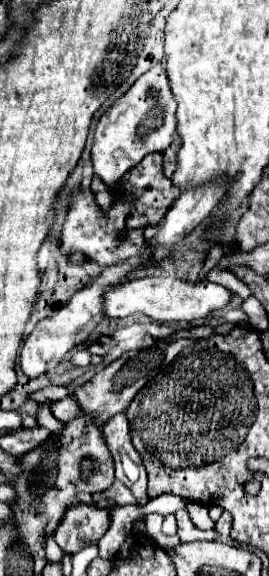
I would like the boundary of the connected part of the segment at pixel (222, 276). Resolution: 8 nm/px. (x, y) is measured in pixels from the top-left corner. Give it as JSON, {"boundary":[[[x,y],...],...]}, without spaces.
{"boundary":[[[215,267],[206,274],[206,279],[210,282],[225,286],[244,300],[252,294],[249,287],[228,269]]]}

